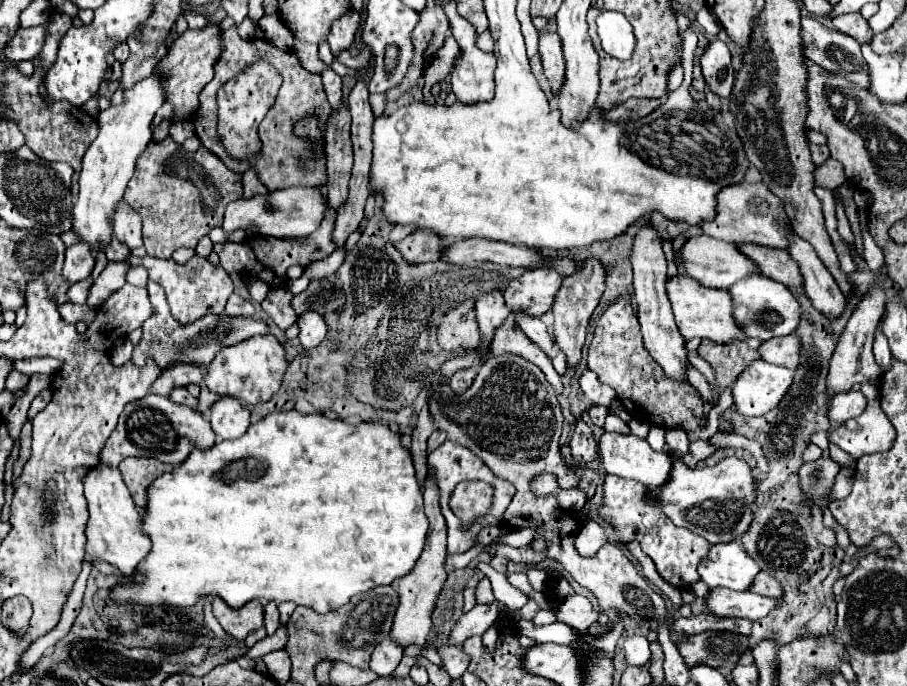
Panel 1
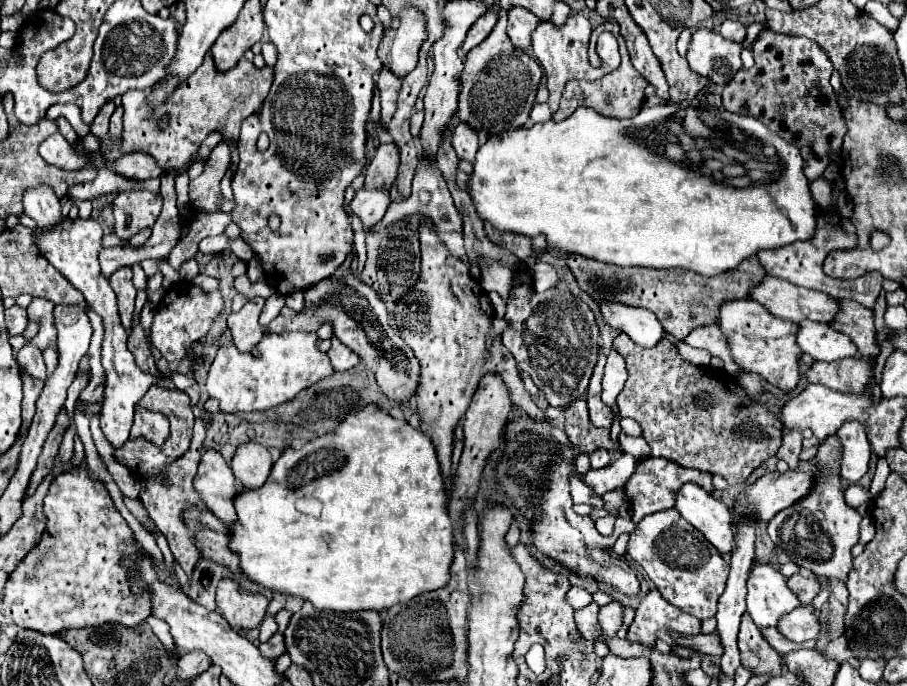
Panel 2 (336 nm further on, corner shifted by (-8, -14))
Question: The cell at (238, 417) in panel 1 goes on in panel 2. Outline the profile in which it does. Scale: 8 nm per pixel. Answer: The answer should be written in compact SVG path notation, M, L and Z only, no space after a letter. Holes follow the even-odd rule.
M244 443L242 447L238 447L232 459L234 477L246 489L260 489L270 477L272 465L274 461L270 453L258 443Z

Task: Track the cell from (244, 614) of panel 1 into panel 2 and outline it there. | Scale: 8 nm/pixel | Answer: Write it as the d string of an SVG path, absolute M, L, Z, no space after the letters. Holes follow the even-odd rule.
M226 577L218 583L216 603L222 609L224 619L234 631L254 629L262 623L268 599L260 593L244 591L234 579Z

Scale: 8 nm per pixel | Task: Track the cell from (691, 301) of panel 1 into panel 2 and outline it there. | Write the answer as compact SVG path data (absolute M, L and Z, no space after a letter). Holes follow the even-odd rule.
M742 299L722 305L718 325L720 331L728 337L732 357L740 367L744 367L750 373L762 375L764 379L768 379L770 385L780 387L784 391L792 391L798 385L800 381L798 363L802 357L802 349L796 343L798 323L770 315L770 311L758 301Z

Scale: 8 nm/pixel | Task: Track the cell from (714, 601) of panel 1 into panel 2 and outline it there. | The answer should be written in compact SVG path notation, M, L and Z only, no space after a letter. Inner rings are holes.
M798 607L798 611L792 611L790 615L782 617L778 631L794 643L804 643L804 641L818 641L822 627L818 615L812 613L810 607Z

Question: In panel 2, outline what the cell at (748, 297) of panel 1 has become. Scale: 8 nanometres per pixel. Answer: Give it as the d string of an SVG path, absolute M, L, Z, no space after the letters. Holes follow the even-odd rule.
M802 323L798 331L798 345L802 345L802 351L816 361L826 363L858 355L854 341L834 327L826 327L826 323Z

